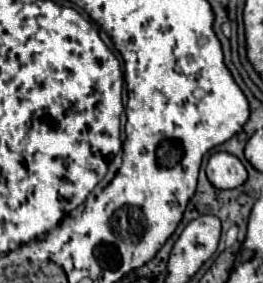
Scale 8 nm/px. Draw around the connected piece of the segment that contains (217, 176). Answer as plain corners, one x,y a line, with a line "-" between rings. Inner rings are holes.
225,151
213,153
209,157
207,163
207,177
209,181
217,187
217,189
235,189
239,185
243,185
243,181
247,179
247,171
243,167
243,163

